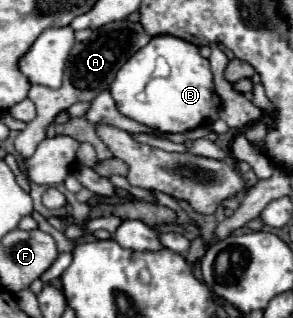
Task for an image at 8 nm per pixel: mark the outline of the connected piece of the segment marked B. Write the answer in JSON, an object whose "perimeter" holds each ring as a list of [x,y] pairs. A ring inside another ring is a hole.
{"perimeter":[[[154,36],[140,48],[120,72],[116,72],[116,80],[110,84],[110,94],[124,116],[168,134],[184,134],[206,122],[216,122],[224,112],[224,102],[214,90],[208,60],[200,56],[198,46],[176,36]],[[158,58],[164,58],[168,64],[168,74],[164,76],[158,74]]]}

